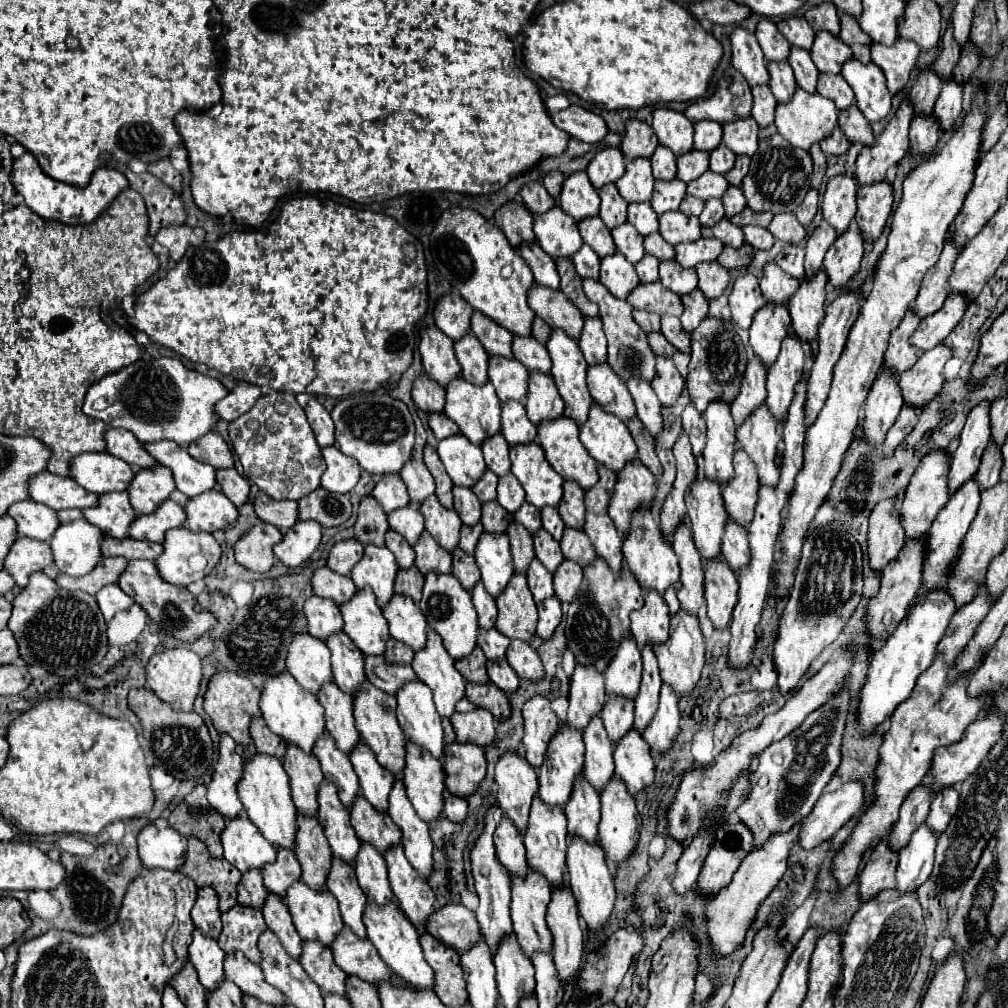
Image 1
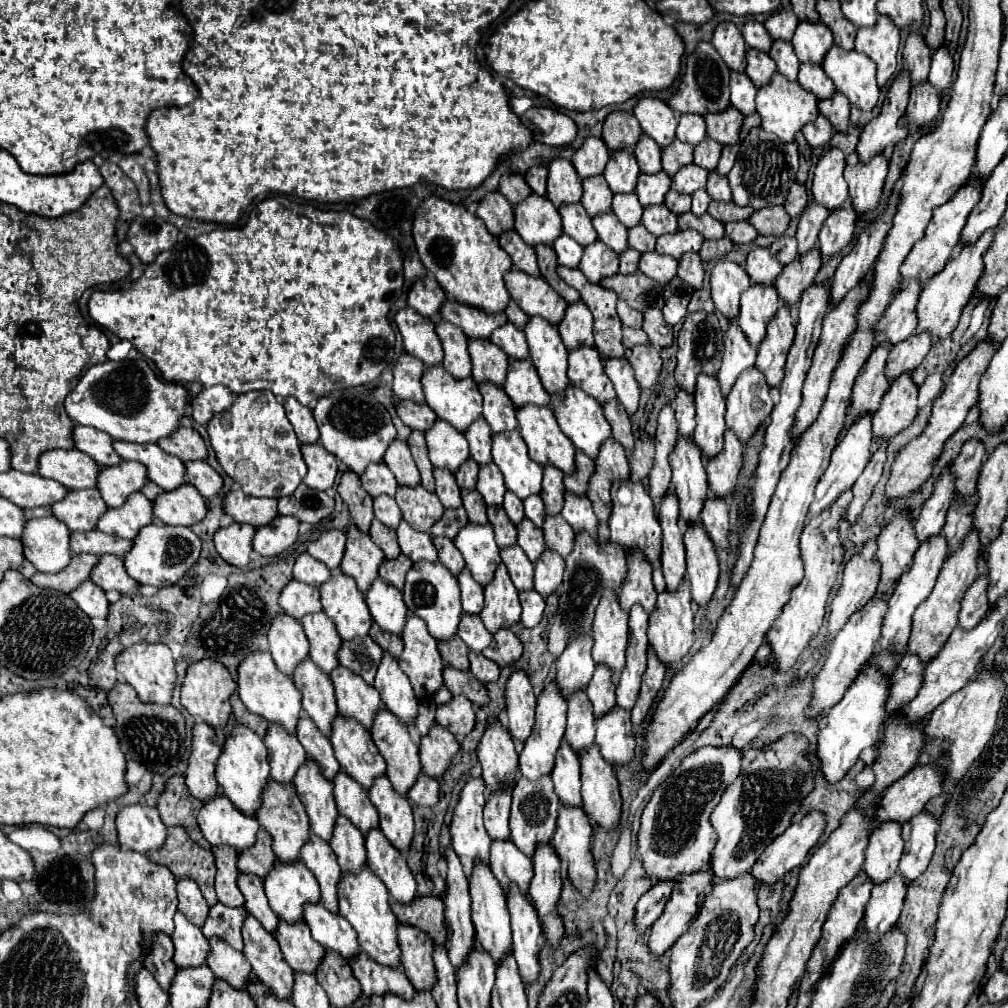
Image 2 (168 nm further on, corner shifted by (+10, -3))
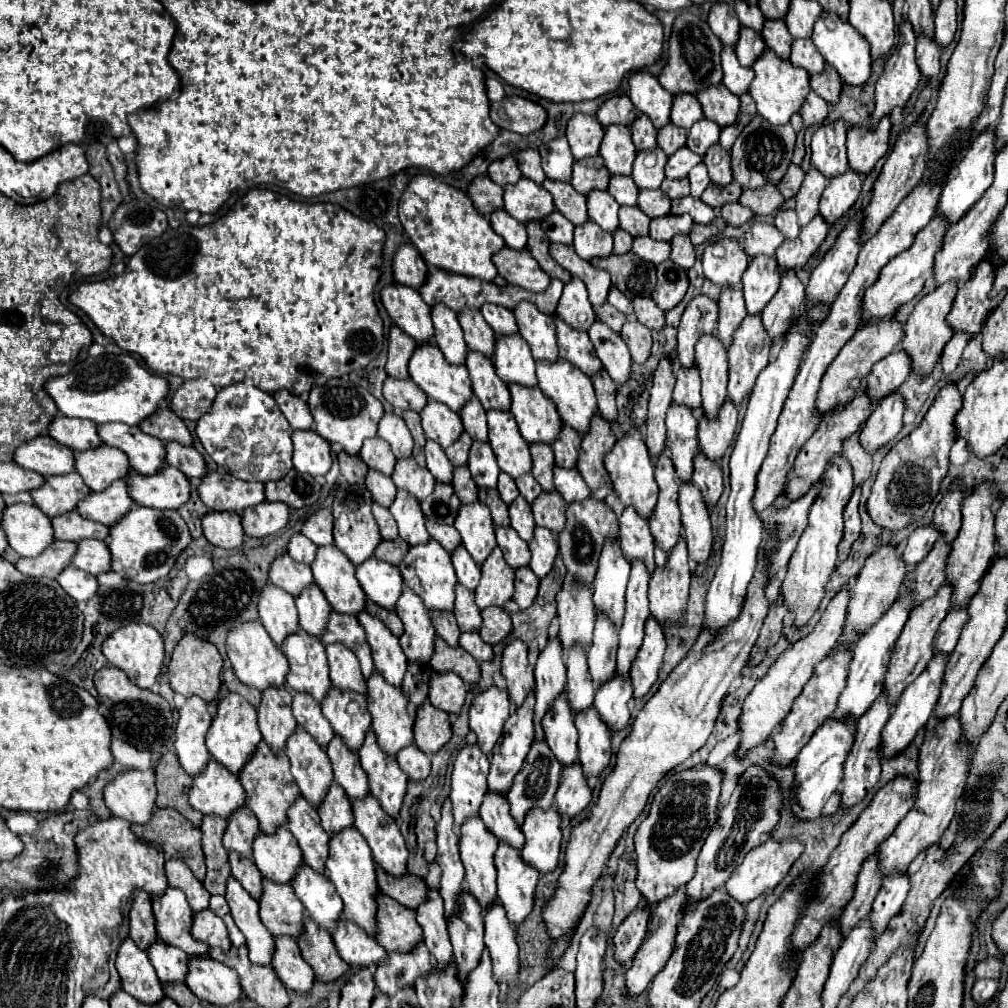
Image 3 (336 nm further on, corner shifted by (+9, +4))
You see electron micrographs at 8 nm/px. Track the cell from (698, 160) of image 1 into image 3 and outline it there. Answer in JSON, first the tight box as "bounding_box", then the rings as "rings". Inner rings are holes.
{"bounding_box":[657,125,687,155],"rings":[[[669,125],[667,129],[661,129],[661,131],[659,131],[657,143],[659,143],[659,147],[661,147],[667,155],[671,155],[671,153],[675,153],[677,149],[685,147],[685,143],[687,143],[687,131],[685,131],[685,129],[679,129],[679,127],[675,127],[675,125]]]}

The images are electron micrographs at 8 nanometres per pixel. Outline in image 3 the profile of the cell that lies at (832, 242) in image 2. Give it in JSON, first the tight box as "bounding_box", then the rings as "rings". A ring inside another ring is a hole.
{"bounding_box":[819,169,861,225],"rings":[[[849,169],[845,177],[835,177],[835,181],[827,183],[823,201],[819,203],[819,215],[827,221],[827,225],[833,225],[855,205],[859,193],[861,177]]]}

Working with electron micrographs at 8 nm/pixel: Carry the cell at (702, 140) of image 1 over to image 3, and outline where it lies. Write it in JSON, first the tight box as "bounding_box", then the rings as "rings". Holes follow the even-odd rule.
{"bounding_box":[671,97,703,129],"rings":[[[675,97],[673,99],[673,113],[671,113],[673,125],[691,129],[691,125],[701,119],[703,119],[703,111],[701,111],[697,97]]]}

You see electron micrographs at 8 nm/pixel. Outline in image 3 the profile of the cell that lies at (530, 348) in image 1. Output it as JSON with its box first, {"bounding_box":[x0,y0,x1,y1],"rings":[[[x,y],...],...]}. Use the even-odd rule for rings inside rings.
{"bounding_box":[483,305,517,335],"rings":[[[483,305],[483,317],[499,335],[515,335],[517,333],[517,321],[511,309],[501,305]]]}

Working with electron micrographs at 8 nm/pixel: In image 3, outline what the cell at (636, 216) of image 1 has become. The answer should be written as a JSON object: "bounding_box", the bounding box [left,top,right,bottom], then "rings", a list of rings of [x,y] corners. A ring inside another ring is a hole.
{"bounding_box":[609,177,639,207],"rings":[[[611,177],[609,193],[619,205],[629,205],[629,207],[637,205],[639,189],[635,189],[635,183],[631,181],[631,177]]]}

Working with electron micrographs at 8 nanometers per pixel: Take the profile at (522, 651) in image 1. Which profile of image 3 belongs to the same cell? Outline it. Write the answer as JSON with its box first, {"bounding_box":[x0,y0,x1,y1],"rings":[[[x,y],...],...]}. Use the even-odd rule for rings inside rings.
{"bounding_box":[481,607,513,645],"rings":[[[493,607],[493,609],[483,609],[481,611],[483,615],[483,625],[481,625],[481,639],[489,645],[497,645],[501,643],[503,639],[507,639],[513,631],[513,623],[509,619],[509,615],[499,609],[499,607]]]}

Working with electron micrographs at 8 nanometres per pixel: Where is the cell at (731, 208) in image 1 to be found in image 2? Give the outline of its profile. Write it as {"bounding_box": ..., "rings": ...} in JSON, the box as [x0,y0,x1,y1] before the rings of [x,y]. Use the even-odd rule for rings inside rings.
{"bounding_box":[706,172,732,202],"rings":[[[708,172],[708,184],[706,190],[710,194],[712,200],[720,200],[720,202],[730,202],[732,200],[732,192],[728,186],[728,178],[726,176],[718,176],[718,172]]]}

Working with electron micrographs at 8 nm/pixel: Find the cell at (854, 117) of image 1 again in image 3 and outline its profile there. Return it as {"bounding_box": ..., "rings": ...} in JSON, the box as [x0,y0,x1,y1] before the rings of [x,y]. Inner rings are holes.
{"bounding_box":[811,65,843,105],"rings":[[[827,65],[821,75],[811,77],[811,89],[819,97],[829,101],[829,105],[835,105],[839,101],[839,97],[841,97],[843,83],[839,81],[839,75],[835,73],[835,69],[831,69],[831,65]]]}

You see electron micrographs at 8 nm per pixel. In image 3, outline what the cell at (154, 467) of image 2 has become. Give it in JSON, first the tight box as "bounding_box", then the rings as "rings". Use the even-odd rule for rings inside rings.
{"bounding_box":[99,423,165,475],"rings":[[[123,423],[99,425],[99,437],[101,437],[101,441],[105,445],[125,451],[127,457],[129,457],[131,467],[135,471],[139,471],[141,475],[155,475],[165,467],[165,443],[155,439],[155,437],[151,437],[151,435],[145,435],[141,429],[131,429],[129,425],[123,425]]]}

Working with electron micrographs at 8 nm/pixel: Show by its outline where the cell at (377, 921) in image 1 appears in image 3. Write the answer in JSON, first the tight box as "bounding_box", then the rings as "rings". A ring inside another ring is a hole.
{"bounding_box":[327,827,379,935],"rings":[[[355,827],[345,829],[343,833],[337,833],[329,841],[329,857],[327,857],[327,875],[331,883],[335,885],[339,897],[343,899],[343,917],[351,921],[353,925],[361,927],[369,935],[377,933],[377,895],[379,885],[377,885],[377,867],[371,855],[371,849],[367,841],[355,831]]]}

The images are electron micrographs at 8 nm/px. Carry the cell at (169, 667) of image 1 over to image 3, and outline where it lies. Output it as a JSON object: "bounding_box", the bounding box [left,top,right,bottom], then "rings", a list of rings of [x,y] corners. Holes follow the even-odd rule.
{"bounding_box":[103,625,165,689],"rings":[[[127,625],[123,629],[117,629],[111,633],[105,643],[103,643],[103,655],[107,661],[125,671],[127,677],[141,689],[153,689],[157,685],[157,677],[163,669],[165,663],[165,647],[163,647],[163,637],[159,631],[155,631],[151,625]]]}

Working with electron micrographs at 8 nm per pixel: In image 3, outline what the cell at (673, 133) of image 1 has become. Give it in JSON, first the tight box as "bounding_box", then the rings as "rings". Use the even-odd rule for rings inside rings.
{"bounding_box":[629,71,673,129],"rings":[[[637,71],[629,79],[629,97],[639,113],[647,115],[655,129],[671,123],[673,97],[667,93],[659,81],[649,71]]]}

